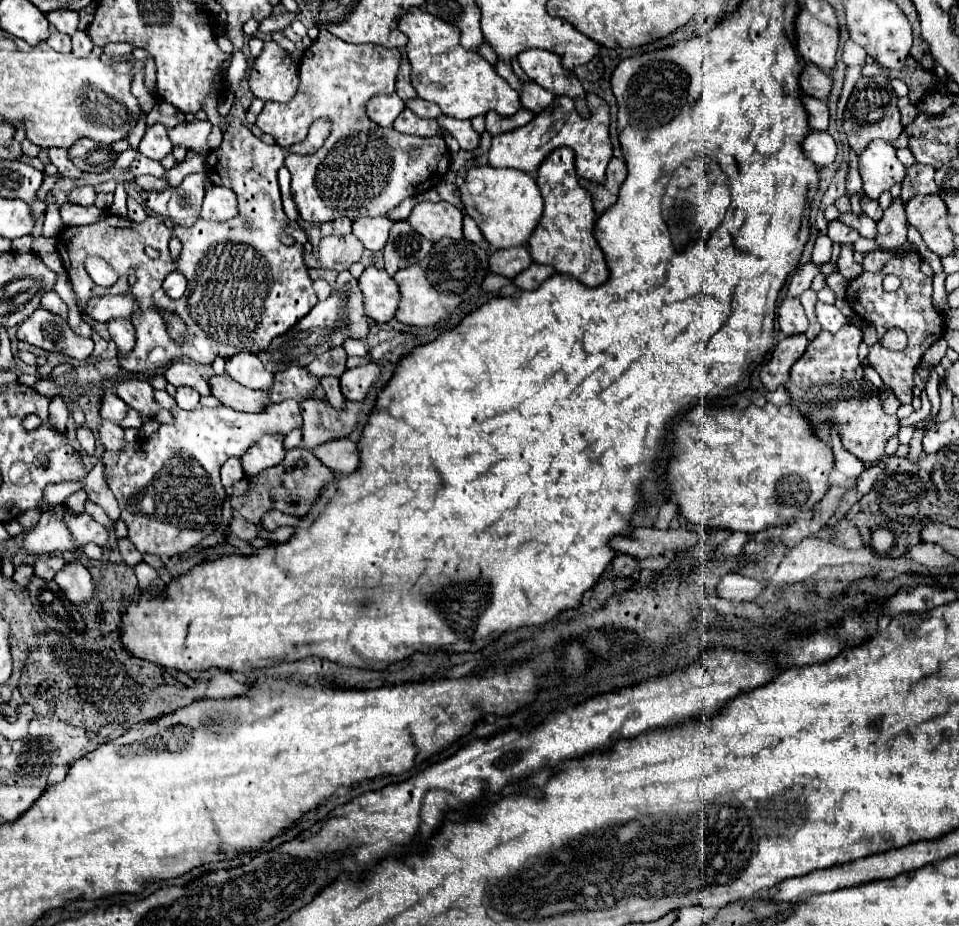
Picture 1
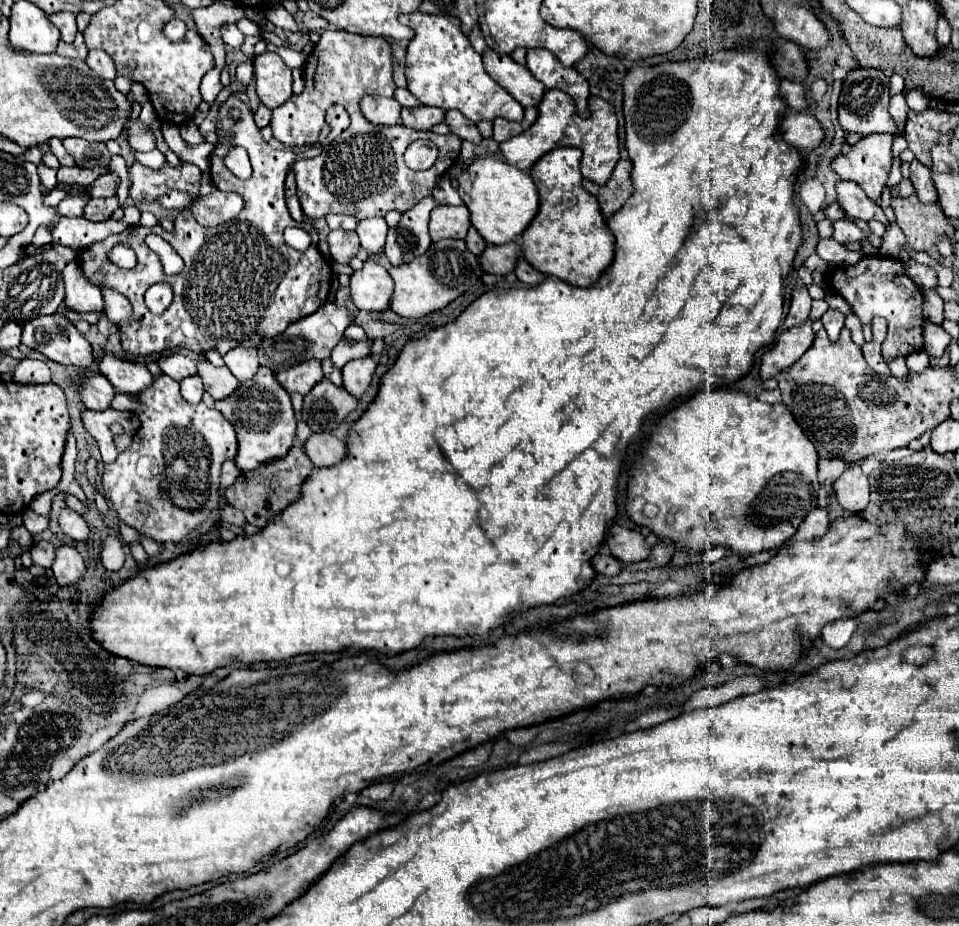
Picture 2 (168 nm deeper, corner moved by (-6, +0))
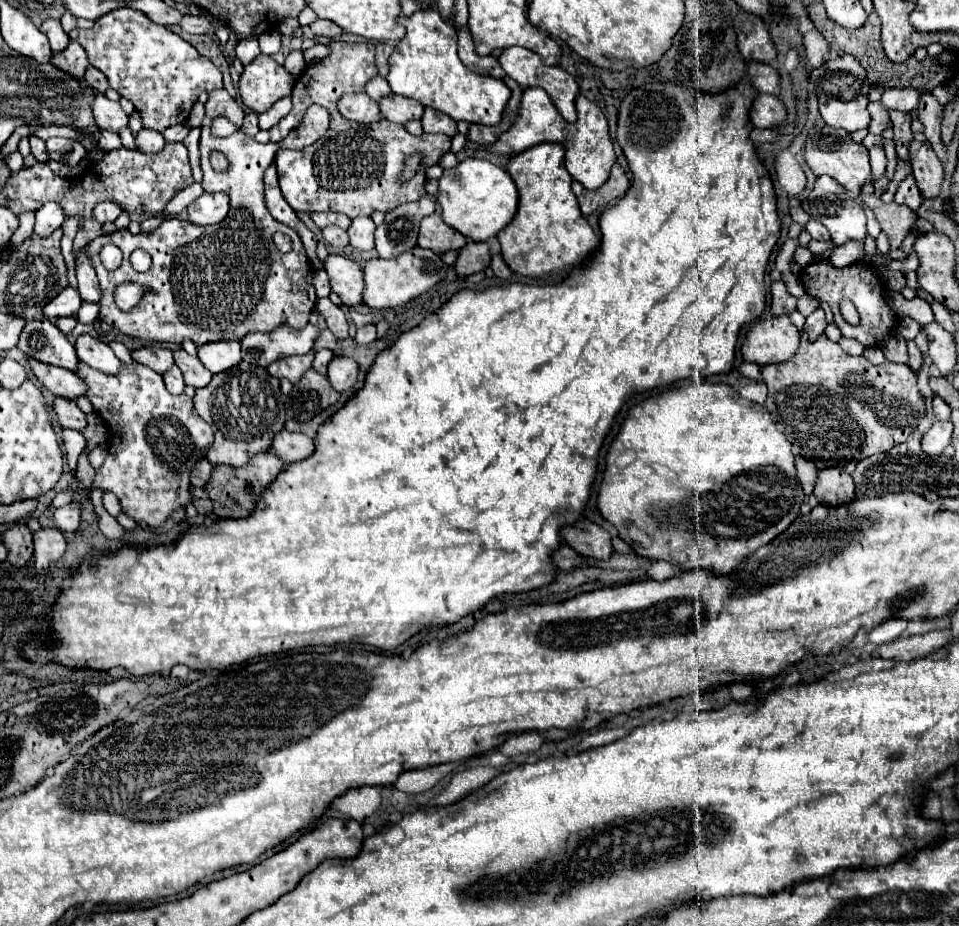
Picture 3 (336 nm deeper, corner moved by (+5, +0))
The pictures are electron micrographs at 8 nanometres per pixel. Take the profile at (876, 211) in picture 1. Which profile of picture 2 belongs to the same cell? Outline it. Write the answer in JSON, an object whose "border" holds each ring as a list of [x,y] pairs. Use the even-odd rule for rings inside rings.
{"border":[[[840,181],[838,183],[838,201],[844,207],[846,215],[854,215],[864,221],[878,219],[884,225],[888,223],[882,207],[878,203],[874,203],[870,197],[866,197],[864,189],[854,181]]]}

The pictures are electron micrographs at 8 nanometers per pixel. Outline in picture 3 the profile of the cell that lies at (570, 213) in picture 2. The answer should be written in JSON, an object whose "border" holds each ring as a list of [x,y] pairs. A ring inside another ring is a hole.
{"border":[[[539,143],[515,155],[507,173],[519,191],[519,209],[513,221],[497,235],[503,261],[511,271],[527,277],[543,277],[589,259],[599,247],[599,237],[583,217],[571,191],[571,175],[565,169],[565,149],[559,143]]]}

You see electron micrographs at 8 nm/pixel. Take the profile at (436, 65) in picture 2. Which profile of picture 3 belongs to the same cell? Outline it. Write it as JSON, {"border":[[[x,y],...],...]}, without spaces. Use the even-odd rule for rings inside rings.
{"border":[[[433,9],[417,11],[411,17],[401,15],[399,23],[405,25],[407,35],[397,43],[395,51],[389,57],[391,69],[387,81],[391,85],[391,91],[417,99],[425,107],[443,111],[455,121],[497,125],[509,101],[511,89],[501,79],[473,73],[459,61],[455,29],[447,25]]]}

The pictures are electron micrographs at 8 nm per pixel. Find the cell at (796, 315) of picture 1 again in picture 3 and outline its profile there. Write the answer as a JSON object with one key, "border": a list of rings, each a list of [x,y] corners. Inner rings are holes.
{"border":[[[773,281],[771,283],[771,305],[769,311],[773,317],[779,315],[789,315],[791,311],[797,309],[797,299],[787,291],[783,281]]]}

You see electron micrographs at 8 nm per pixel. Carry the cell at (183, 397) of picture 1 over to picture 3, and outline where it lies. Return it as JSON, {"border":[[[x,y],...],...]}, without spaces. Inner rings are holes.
{"border":[[[173,365],[169,371],[163,373],[163,379],[165,379],[165,385],[167,385],[169,393],[173,393],[173,395],[181,395],[183,393],[185,383],[183,383],[183,375],[179,373],[179,367]]]}

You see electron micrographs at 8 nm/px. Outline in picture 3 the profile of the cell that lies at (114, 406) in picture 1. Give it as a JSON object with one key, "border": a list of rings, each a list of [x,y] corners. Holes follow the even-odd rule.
{"border":[[[27,359],[27,363],[33,375],[41,381],[41,385],[49,389],[53,395],[65,397],[65,399],[75,399],[75,397],[85,395],[87,385],[73,371],[67,371],[63,367],[51,367],[37,359]]]}

